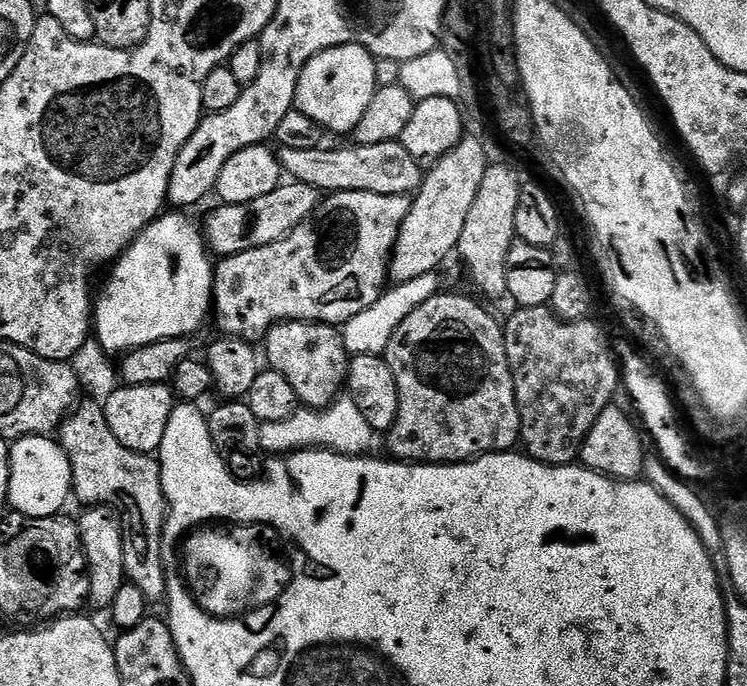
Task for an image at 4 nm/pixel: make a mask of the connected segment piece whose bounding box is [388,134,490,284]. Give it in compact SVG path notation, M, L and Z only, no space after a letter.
M465 135L438 161L427 169L424 181L420 184L420 191L415 193L410 214L406 214L406 222L402 222L402 230L396 239L396 249L392 252L392 259L388 261L388 280L392 284L410 282L410 278L418 278L422 274L437 271L440 263L448 255L455 253L460 246L462 229L466 226L466 218L470 214L470 206L474 206L474 198L478 198L478 186L482 186L482 178L490 167L488 152L478 137Z

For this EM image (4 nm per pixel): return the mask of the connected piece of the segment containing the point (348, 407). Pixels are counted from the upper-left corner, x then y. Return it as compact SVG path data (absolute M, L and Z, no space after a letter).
M344 394L324 408L301 407L282 422L266 422L260 426L260 446L268 454L287 454L302 448L326 448L329 452L341 452L344 456L363 456L369 451L374 433L370 422L351 396Z

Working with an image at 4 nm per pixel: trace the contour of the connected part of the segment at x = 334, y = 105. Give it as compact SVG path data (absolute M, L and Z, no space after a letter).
M343 44L320 52L314 58L310 58L310 62L306 62L298 78L295 111L318 122L325 133L351 134L358 122L362 122L362 114L366 114L366 106L370 106L376 93L376 67L376 57L357 44Z

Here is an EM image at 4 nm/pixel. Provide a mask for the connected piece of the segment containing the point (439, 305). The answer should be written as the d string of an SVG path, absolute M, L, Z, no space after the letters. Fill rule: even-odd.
M441 294L422 302L414 314L394 330L394 334L388 343L386 359L390 370L394 374L394 382L398 386L398 418L394 426L386 433L391 459L401 462L419 462L421 464L465 464L467 460L474 460L478 456L487 456L490 452L511 452L521 443L520 439L520 415L518 414L518 402L514 394L514 378L510 374L510 362L506 358L506 342L501 321L495 320L480 304L475 304L468 296L447 296Z

